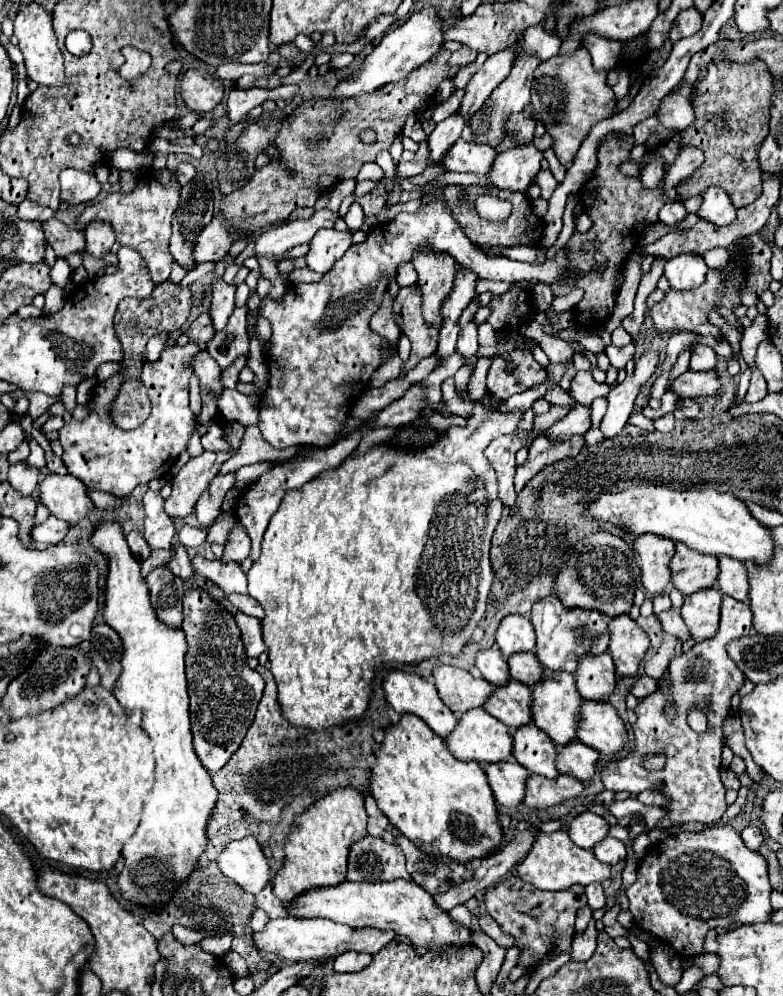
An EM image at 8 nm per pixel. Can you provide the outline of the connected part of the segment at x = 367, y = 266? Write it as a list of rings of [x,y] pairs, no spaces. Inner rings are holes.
[[[433,193],[425,197],[429,197],[429,205],[421,207],[417,213],[399,213],[393,221],[379,223],[363,243],[351,245],[347,253],[333,265],[329,273],[323,275],[319,283],[297,283],[297,285],[289,283],[281,299],[273,299],[271,295],[261,299],[257,317],[269,319],[273,327],[273,337],[269,341],[269,355],[267,355],[267,369],[271,377],[267,381],[267,389],[259,393],[259,423],[261,423],[259,429],[269,445],[277,449],[289,445],[327,447],[345,429],[355,395],[361,395],[367,389],[371,373],[383,363],[381,361],[383,339],[379,339],[379,335],[371,331],[369,319],[377,311],[385,291],[389,289],[391,279],[395,279],[397,267],[405,261],[411,261],[413,251],[445,251],[453,255],[453,259],[457,259],[461,267],[473,271],[479,279],[489,279],[489,281],[517,283],[523,279],[525,281],[537,279],[551,285],[563,277],[561,273],[567,269],[567,257],[565,257],[567,249],[563,249],[555,259],[549,259],[543,265],[521,263],[507,257],[491,257],[479,251],[465,237],[465,233],[453,219],[451,211],[443,203],[433,201]]]

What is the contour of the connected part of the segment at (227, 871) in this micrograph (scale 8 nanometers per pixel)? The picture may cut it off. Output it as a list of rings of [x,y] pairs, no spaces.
[[[243,837],[225,847],[217,857],[217,865],[225,877],[233,879],[247,893],[257,895],[267,883],[273,881],[273,867],[253,837]]]

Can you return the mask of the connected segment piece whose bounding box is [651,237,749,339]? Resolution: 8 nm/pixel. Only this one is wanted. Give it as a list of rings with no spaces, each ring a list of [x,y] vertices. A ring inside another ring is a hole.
[[[737,239],[737,243],[733,243],[733,247],[729,247],[731,259],[727,261],[725,269],[709,269],[707,279],[701,287],[691,289],[691,291],[673,291],[669,289],[665,293],[665,299],[655,303],[651,307],[651,319],[653,325],[657,329],[659,335],[669,337],[671,333],[679,333],[679,331],[689,331],[695,335],[711,335],[711,337],[723,337],[721,329],[709,323],[709,311],[717,311],[719,307],[725,307],[729,311],[733,311],[735,307],[741,305],[741,293],[745,289],[747,283],[747,263],[745,263],[745,253],[747,253],[747,245],[749,239]]]

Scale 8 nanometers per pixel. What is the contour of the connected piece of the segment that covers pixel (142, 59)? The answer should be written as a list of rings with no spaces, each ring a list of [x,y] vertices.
[[[123,47],[121,53],[125,57],[125,63],[117,69],[117,73],[127,81],[139,79],[150,67],[151,56],[145,51],[137,51],[133,47]]]

